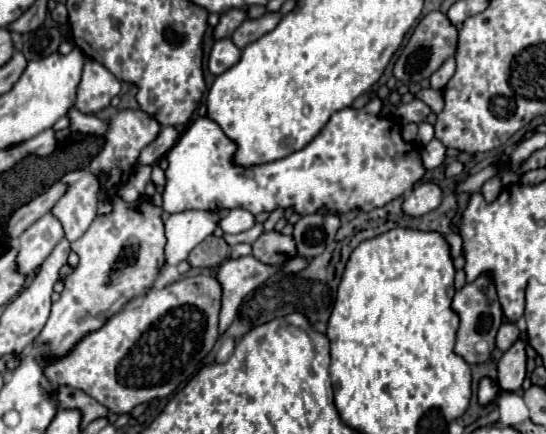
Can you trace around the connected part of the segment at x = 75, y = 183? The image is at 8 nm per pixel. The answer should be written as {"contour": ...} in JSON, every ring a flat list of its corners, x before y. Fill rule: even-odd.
{"contour":[[75,170,63,176,61,180,67,180,71,188,67,190,67,196,57,202,53,208,55,216,59,216,67,240,75,242,85,234,85,230,91,226,97,214,97,190,99,190,99,180,85,170]]}

